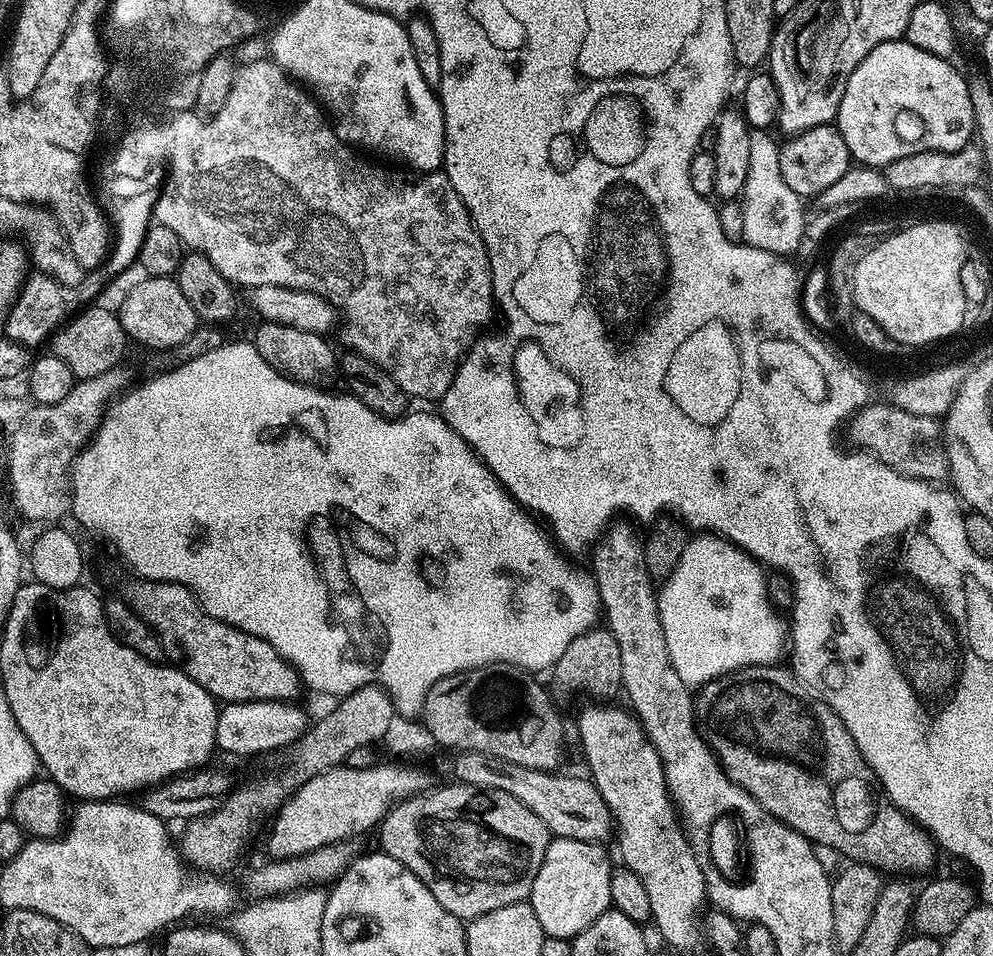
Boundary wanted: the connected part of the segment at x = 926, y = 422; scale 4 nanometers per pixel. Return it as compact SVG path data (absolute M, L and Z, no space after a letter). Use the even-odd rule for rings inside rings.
M870 402L856 414L850 427L857 442L868 448L864 450L874 454L877 460L890 466L901 476L929 482L944 482L944 479L949 479L948 450L939 419L910 414L891 402Z

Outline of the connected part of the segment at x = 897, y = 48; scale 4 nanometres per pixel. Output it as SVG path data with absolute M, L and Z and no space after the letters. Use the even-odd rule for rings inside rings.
M903 38L882 42L858 62L854 74L846 82L840 109L834 124L846 142L848 152L857 165L883 169L898 158L919 152L957 152L974 136L976 123L970 106L969 81L952 65L951 59L926 54Z

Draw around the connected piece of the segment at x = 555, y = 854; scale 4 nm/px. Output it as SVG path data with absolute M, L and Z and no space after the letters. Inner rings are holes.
M553 839L546 850L546 858L538 870L538 878L534 878L534 886L530 903L534 914L538 914L538 922L542 926L545 936L571 938L577 936L594 918L598 918L608 911L612 903L610 894L610 878L614 871L614 864L608 861L605 845L590 840L562 840Z

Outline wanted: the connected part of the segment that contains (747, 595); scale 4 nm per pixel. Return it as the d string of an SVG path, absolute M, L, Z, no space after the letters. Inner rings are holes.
M723 537L694 538L687 541L674 574L663 581L658 592L662 630L666 634L670 662L674 670L678 670L678 678L682 678L682 682L689 686L703 686L739 668L753 668L759 664L775 665L779 661L776 659L780 651L786 648L786 624L774 616L770 608L765 569L747 552L741 551Z

